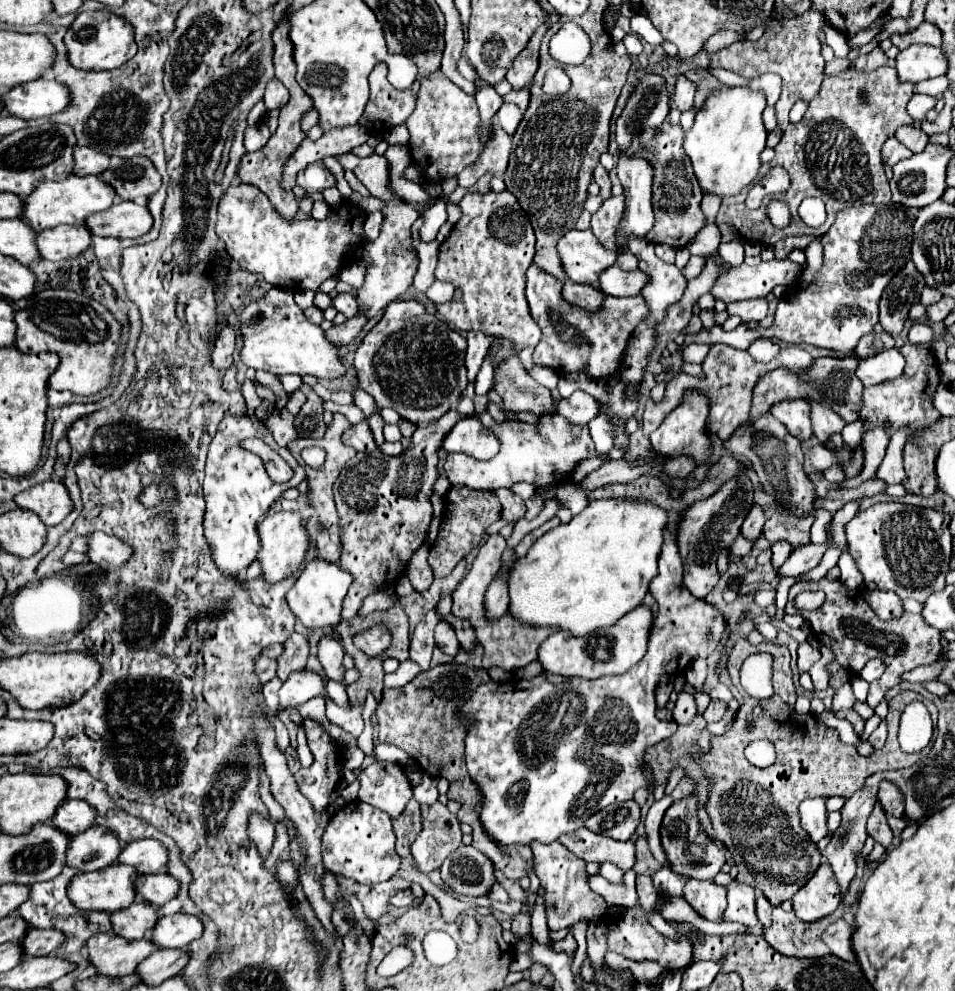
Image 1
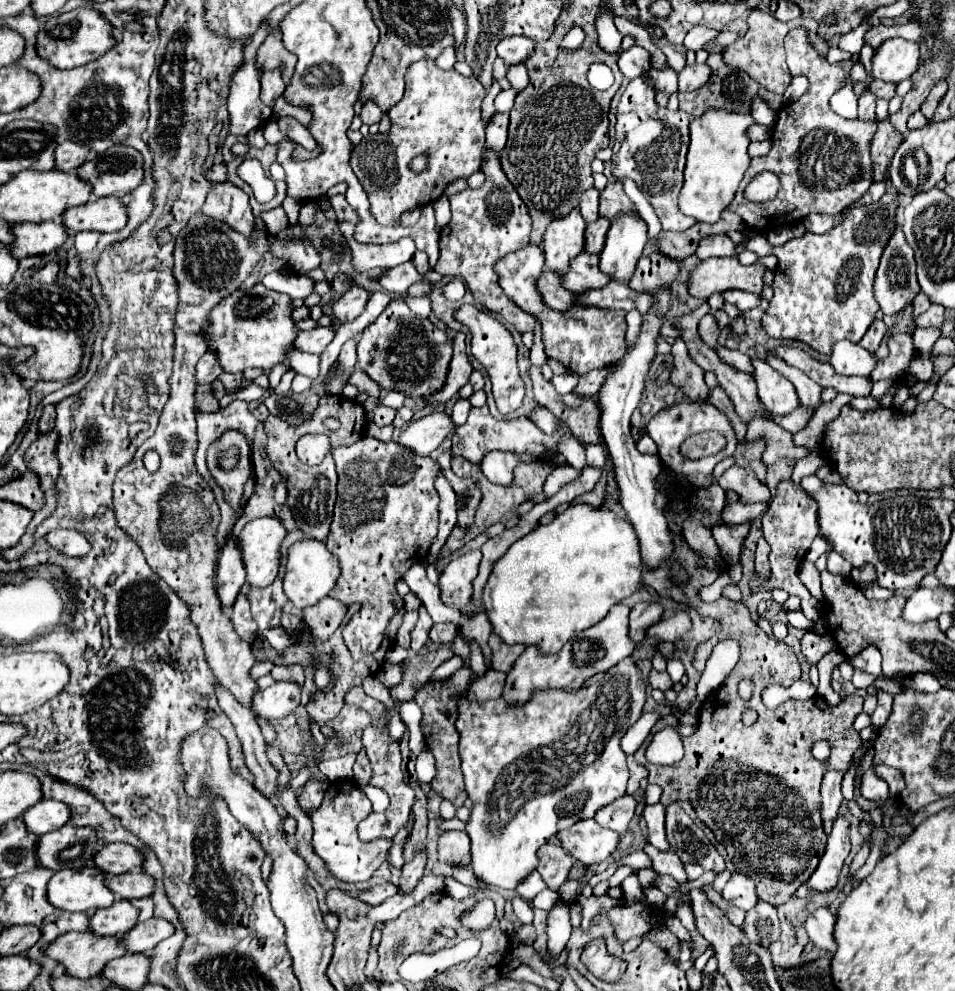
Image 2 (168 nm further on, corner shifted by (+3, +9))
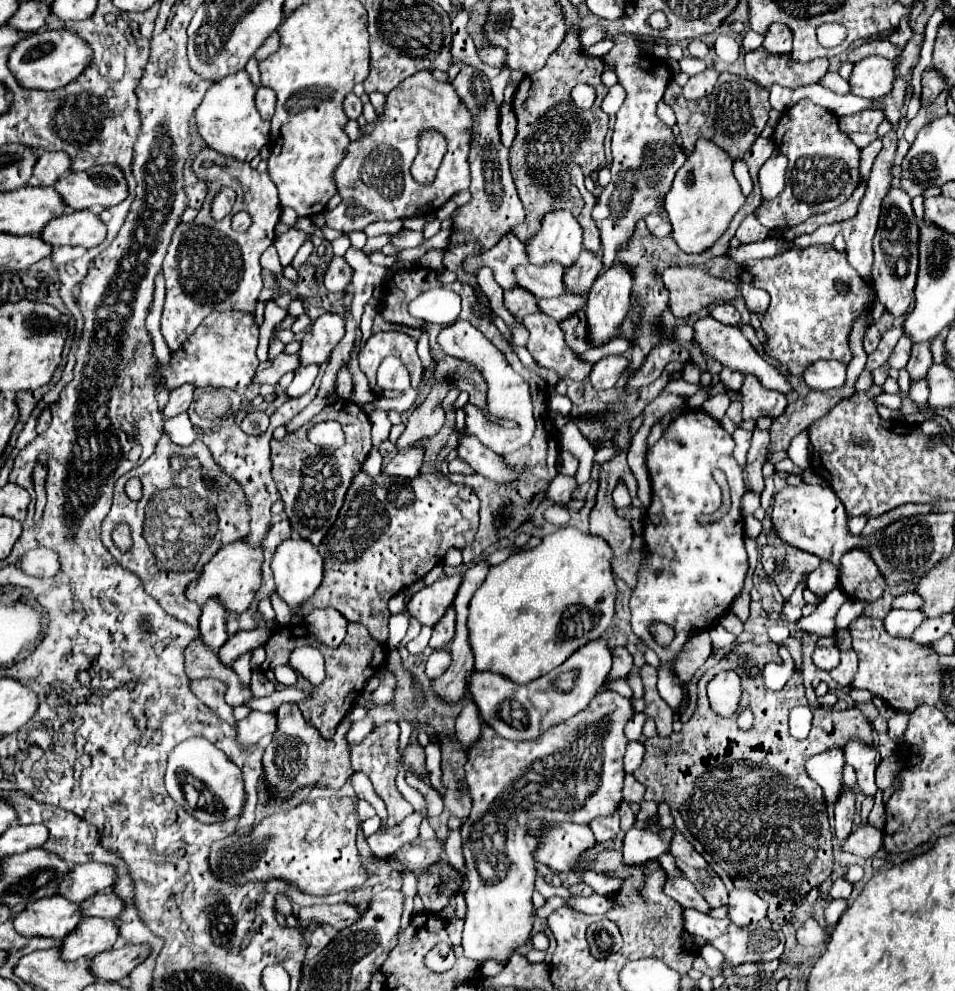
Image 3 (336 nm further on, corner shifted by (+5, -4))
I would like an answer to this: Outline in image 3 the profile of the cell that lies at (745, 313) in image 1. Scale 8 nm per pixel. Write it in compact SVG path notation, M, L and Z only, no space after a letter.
M723 303L723 305L717 305L713 311L711 311L711 317L725 323L725 325L739 325L741 321L741 315L739 311L731 305L731 303Z

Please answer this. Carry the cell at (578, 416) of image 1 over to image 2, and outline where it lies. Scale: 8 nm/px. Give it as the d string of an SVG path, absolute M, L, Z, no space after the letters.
M601 368L601 370L593 370L593 372L589 372L589 374L583 374L583 376L579 378L579 384L577 384L577 388L575 388L575 394L577 394L577 396L593 398L593 396L599 392L599 388L601 388L605 376L609 374L609 370L611 370L611 368Z

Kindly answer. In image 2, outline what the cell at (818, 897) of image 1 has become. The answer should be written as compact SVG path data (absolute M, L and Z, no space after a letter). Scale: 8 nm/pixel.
M837 818L833 822L833 832L827 838L827 846L819 860L819 866L811 874L811 878L805 882L807 888L811 888L815 892L829 892L837 886L843 862L851 850L847 826L849 826L849 822L845 818Z

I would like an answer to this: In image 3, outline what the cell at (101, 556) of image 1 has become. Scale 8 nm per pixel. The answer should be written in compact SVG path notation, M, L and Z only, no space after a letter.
M39 547L39 549L31 549L27 551L21 561L19 567L25 575L33 575L33 577L53 577L59 571L59 557L55 551Z

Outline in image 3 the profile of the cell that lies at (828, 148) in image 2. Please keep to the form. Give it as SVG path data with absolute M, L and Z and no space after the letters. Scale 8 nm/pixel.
M809 99L795 103L787 109L773 133L777 149L787 155L787 187L771 201L763 201L757 207L759 221L769 229L787 229L803 223L807 217L827 213L851 197L859 185L859 149L839 131L837 117L827 109L815 105Z

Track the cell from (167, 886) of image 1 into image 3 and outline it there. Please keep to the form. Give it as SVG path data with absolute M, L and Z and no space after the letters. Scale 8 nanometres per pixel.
M111 891L97 893L79 905L85 917L103 917L103 919L117 919L123 907L125 907L123 901L117 899Z

